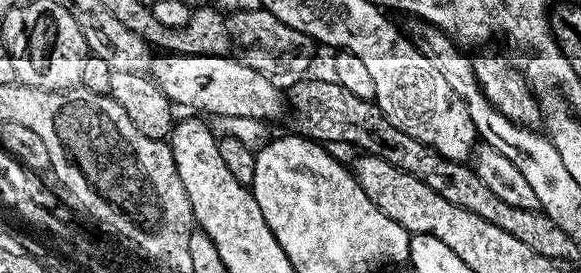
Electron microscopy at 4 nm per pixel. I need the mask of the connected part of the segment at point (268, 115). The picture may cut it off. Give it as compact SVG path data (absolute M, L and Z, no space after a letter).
M168 52L162 53L160 55L161 63L154 65L151 70L151 77L154 82L156 82L157 87L161 89L161 91L168 96L173 103L175 103L178 107L186 106L189 109L189 112L199 112L195 110L202 110L205 114L211 114L214 119L221 117L253 117L255 120L263 121L266 123L272 123L272 118L277 118L281 113L286 113L287 110L287 98L283 93L283 90L280 90L279 87L276 86L274 79L267 74L260 74L259 72L255 72L255 68L251 68L245 62L242 62L240 57L237 56L226 56L224 54L170 54Z

